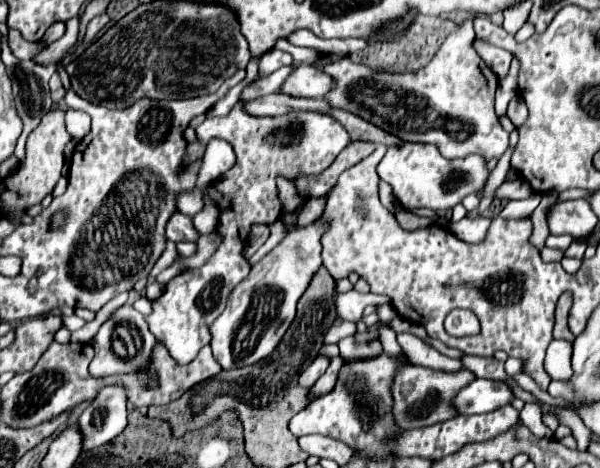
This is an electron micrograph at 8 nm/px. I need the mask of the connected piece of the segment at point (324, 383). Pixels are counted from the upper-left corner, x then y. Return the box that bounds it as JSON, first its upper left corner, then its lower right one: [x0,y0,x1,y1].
[309,357,343,399]

